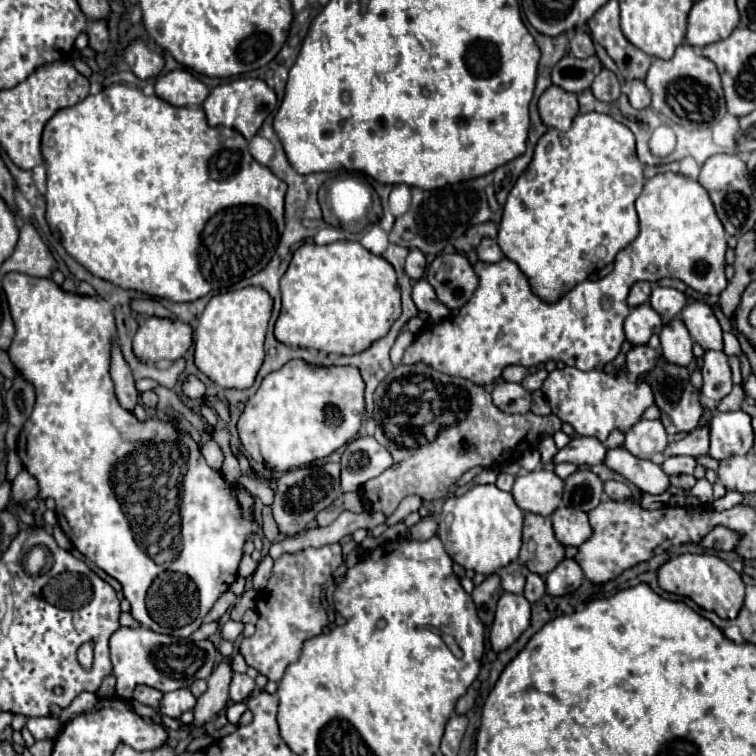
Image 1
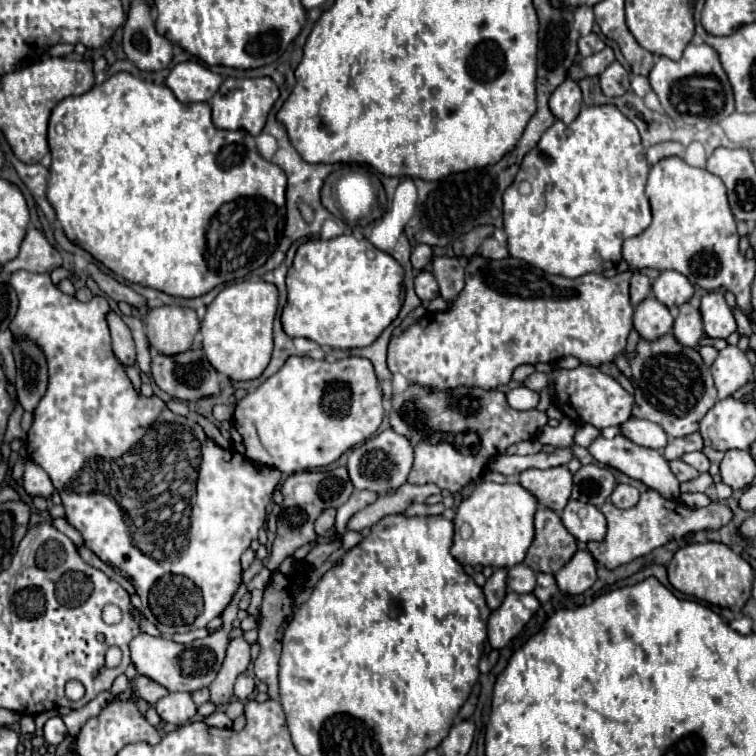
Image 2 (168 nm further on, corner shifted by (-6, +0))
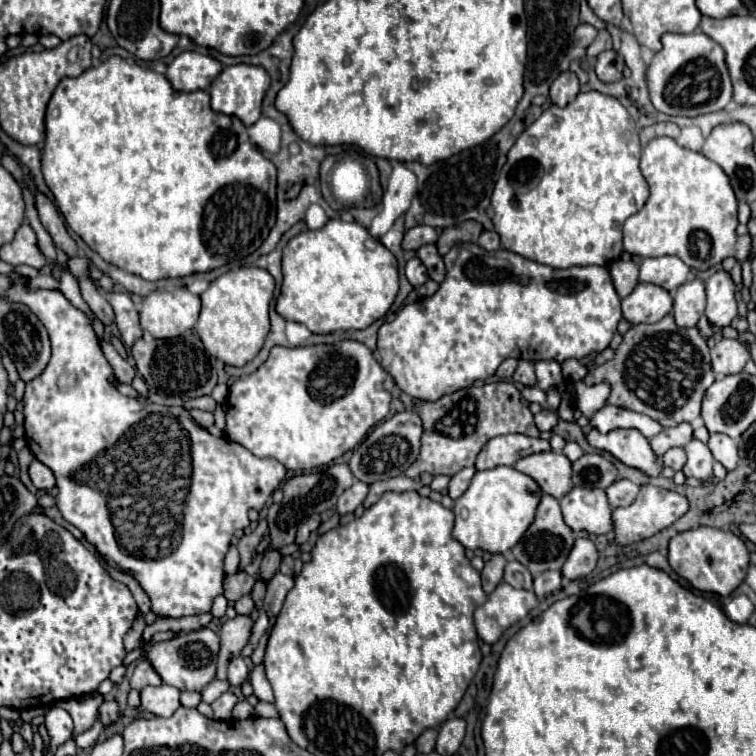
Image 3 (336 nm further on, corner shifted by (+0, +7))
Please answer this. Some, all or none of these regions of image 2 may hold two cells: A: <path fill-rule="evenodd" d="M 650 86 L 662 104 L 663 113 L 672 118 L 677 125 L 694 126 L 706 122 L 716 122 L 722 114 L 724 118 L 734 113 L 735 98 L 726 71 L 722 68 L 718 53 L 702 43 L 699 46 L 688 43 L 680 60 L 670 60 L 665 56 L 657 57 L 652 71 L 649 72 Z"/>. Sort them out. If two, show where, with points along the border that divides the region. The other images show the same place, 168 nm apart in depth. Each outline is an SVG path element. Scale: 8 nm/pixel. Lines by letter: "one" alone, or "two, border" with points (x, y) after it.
A: one

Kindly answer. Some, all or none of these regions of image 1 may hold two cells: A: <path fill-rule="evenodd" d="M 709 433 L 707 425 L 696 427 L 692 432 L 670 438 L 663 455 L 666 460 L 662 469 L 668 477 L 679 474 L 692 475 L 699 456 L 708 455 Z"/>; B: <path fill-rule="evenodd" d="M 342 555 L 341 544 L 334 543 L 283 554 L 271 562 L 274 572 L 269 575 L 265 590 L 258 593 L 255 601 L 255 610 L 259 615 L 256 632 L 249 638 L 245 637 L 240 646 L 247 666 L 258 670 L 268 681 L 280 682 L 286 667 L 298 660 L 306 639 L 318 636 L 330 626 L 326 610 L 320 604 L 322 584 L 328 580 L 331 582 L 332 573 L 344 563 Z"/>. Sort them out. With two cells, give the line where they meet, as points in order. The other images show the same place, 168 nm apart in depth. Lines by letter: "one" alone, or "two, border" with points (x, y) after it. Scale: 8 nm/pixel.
A: two, border (666, 458), (682, 454), (692, 455), (697, 460)
B: one

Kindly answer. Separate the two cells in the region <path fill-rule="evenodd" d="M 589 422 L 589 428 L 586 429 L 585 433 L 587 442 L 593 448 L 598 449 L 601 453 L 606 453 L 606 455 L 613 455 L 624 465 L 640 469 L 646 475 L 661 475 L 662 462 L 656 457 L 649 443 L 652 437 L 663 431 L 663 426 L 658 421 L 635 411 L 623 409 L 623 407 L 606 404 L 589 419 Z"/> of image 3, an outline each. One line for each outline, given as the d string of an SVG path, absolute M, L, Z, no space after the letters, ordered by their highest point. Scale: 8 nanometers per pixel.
M609 404L599 409L589 422L589 428L596 429L602 434L613 429L634 429L649 440L663 431L663 426L651 417Z
M588 428L585 433L589 445L599 452L611 454L624 465L640 469L646 475L661 475L662 462L652 451L649 439L640 431L620 428L602 434L596 429Z

